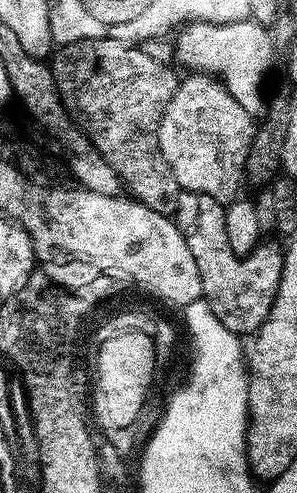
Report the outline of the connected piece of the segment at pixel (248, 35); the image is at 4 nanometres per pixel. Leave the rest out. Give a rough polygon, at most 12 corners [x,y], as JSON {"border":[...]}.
{"border":[[193,21],[185,69],[220,79],[249,115],[267,106],[276,50],[264,24]]}

